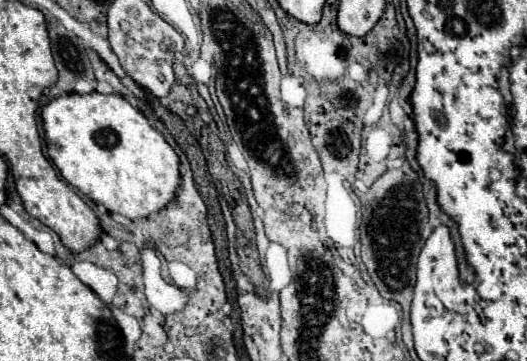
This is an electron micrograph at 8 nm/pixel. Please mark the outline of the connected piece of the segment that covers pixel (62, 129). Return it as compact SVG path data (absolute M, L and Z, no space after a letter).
M97 91L89 95L61 95L41 109L41 117L51 161L63 179L91 201L103 203L107 211L125 215L129 219L143 219L153 211L161 211L169 201L173 201L181 181L179 157L165 137L149 125L147 117L121 95L101 95Z

